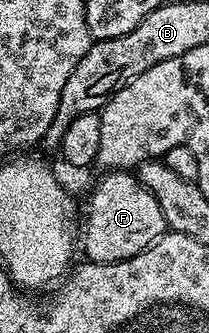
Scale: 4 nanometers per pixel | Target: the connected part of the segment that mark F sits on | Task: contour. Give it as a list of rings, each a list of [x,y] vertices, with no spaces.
[[[110,170],[102,173],[93,195],[89,198],[89,215],[83,218],[83,246],[85,242],[84,257],[91,262],[122,262],[149,246],[154,246],[166,233],[165,217],[159,208],[159,200],[151,196],[151,192],[137,179],[136,173],[124,170]]]

